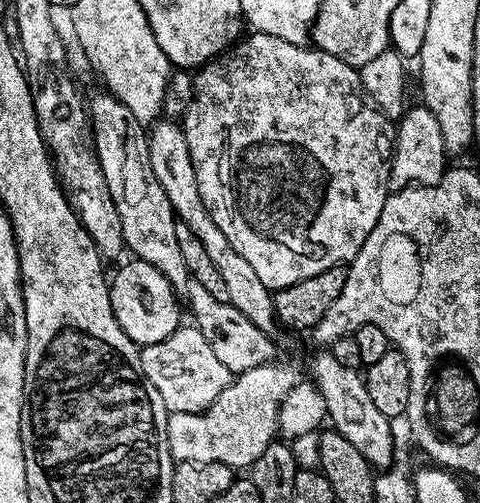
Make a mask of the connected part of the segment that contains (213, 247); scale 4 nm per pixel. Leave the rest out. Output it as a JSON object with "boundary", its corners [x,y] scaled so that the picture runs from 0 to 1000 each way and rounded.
{"boundary":[[[331,239],[313,252],[310,310],[319,326],[319,342],[327,342],[327,358],[335,358],[335,374],[344,374],[344,390],[352,390],[352,406],[360,406],[367,435],[379,447],[392,449],[410,477],[419,477],[419,489],[427,493],[444,527],[460,541],[460,551],[469,557],[469,573],[477,579],[477,600],[494,620],[502,620],[535,652],[552,660],[571,658],[577,648],[573,628],[573,596],[567,579],[558,577],[552,565],[535,549],[535,541],[523,527],[506,515],[477,485],[469,471],[469,461],[444,445],[444,429],[427,414],[427,398],[419,398],[419,380],[410,376],[410,350],[402,342],[402,318],[394,310],[394,286],[381,268],[379,249],[344,239]]]}

